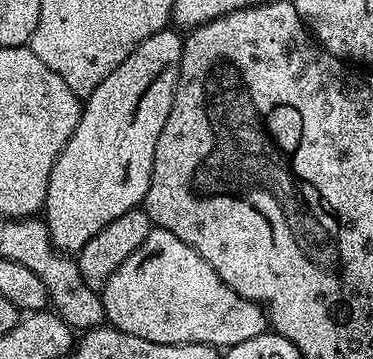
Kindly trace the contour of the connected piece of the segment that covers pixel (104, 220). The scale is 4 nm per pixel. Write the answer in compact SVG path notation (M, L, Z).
M174 29L152 33L152 37L140 41L136 50L124 57L124 61L120 61L120 65L116 65L116 69L112 69L112 73L108 73L108 77L104 77L104 81L100 81L100 85L85 96L80 121L56 157L56 165L52 165L52 173L48 177L44 222L50 242L59 251L82 251L84 245L88 245L88 241L104 229L104 225L143 206L152 177L156 141L160 141L160 129L164 129L164 121L168 121L168 113L172 109L183 42L183 36Z

